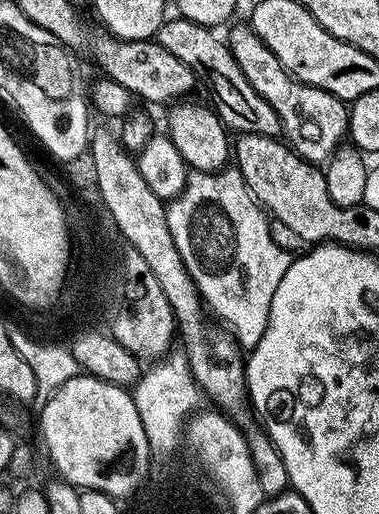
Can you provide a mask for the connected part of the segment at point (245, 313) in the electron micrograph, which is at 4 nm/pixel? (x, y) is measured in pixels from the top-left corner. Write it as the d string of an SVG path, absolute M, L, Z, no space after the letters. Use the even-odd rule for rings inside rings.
M225 167L215 173L189 172L184 190L171 198L166 206L170 235L203 304L211 312L213 309L233 329L231 332L240 345L255 347L268 326L270 303L282 275L288 269L288 261L268 230L269 218L246 187L242 175L234 167Z

